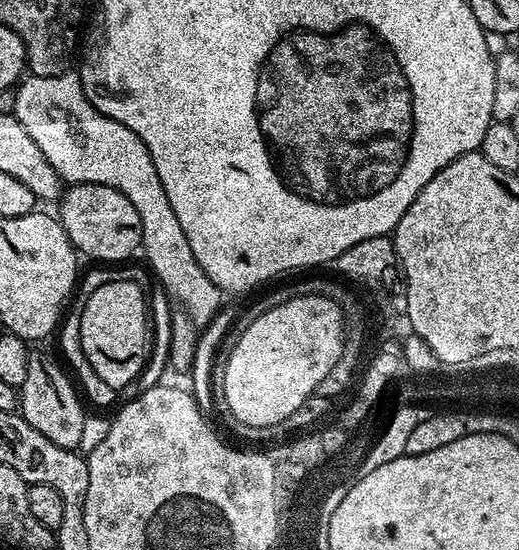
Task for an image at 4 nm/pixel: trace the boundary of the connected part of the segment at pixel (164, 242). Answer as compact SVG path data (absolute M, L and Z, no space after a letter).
M80 73L42 78L29 76L16 87L16 91L17 118L23 128L27 128L27 136L39 144L43 156L51 160L51 168L55 168L66 183L103 184L123 192L123 196L135 204L143 228L141 250L157 277L156 281L165 287L170 299L181 301L178 303L198 328L205 328L221 310L223 291L212 282L207 272L203 272L199 260L195 260L195 252L191 252L191 244L187 244L187 236L183 236L183 227L167 200L167 192L163 192L159 172L155 172L155 164L151 164L143 140L139 140L131 128L123 128L123 124L103 116L91 105L81 87Z

